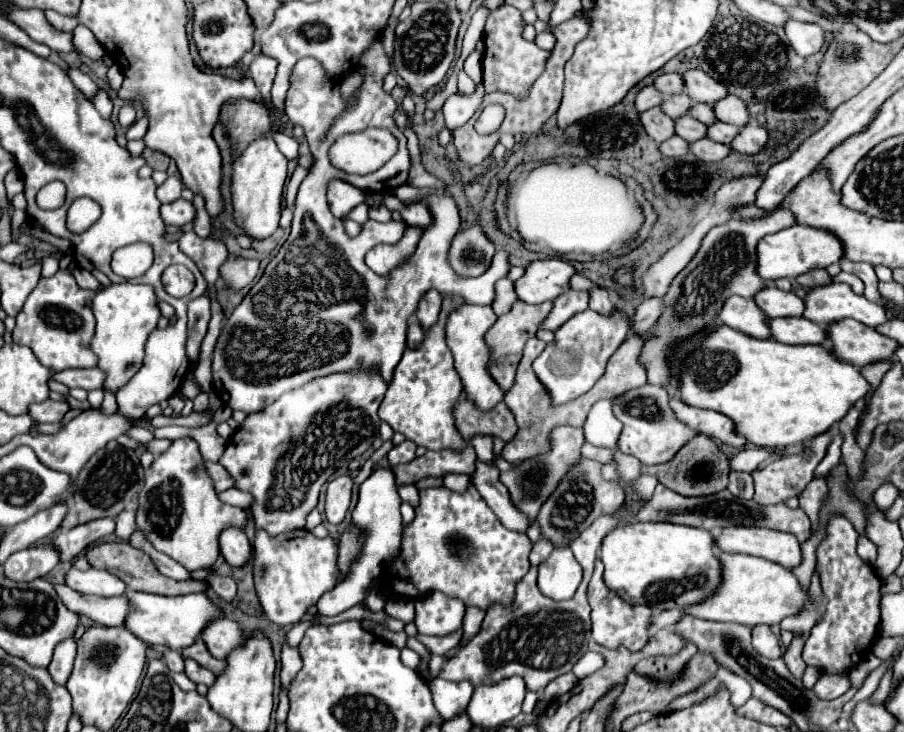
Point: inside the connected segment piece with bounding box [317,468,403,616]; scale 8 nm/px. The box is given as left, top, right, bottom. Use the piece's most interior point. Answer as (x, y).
(376, 515)

